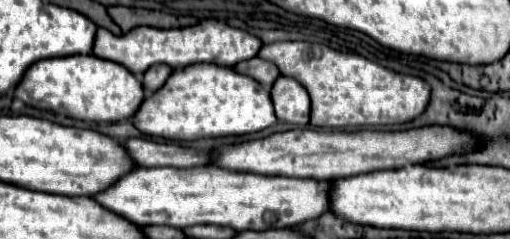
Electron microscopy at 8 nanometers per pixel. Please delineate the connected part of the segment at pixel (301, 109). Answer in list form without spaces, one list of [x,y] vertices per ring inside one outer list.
[[[279,76],[273,84],[273,106],[277,110],[277,118],[297,124],[297,126],[309,126],[311,118],[311,98],[295,78]]]

